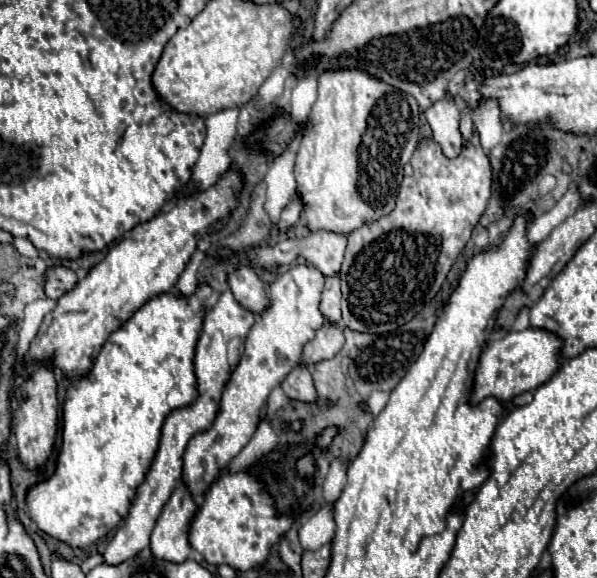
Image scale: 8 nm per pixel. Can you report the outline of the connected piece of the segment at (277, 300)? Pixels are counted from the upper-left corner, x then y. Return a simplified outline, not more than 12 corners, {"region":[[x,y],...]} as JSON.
{"region":[[295,265],[245,339],[215,423],[185,449],[205,493],[323,325],[325,279]]}

